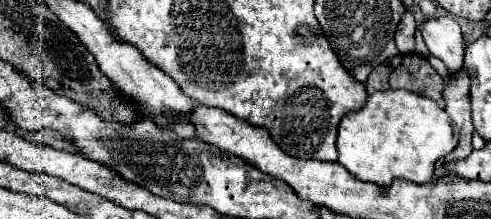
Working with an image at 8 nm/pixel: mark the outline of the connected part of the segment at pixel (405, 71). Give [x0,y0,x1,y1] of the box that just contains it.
[389,54,445,108]

